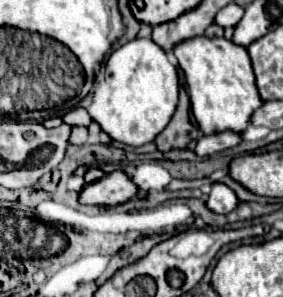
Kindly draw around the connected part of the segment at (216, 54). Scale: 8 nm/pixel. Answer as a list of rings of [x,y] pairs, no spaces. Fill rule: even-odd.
[[[195,37],[179,43],[173,49],[173,55],[177,57],[179,67],[185,73],[191,111],[203,135],[213,135],[221,131],[243,133],[249,127],[253,111],[263,105],[247,49],[223,37]]]

